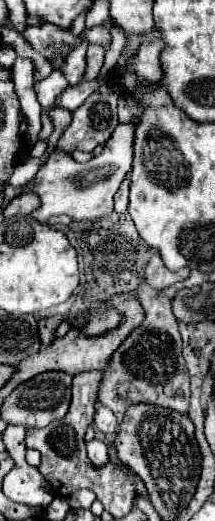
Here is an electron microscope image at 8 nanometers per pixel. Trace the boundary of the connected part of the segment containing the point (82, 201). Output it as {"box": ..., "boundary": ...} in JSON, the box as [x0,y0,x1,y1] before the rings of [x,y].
{"box":[25,123,133,223],"boundary":[[[133,123],[119,125],[109,137],[105,149],[87,163],[77,163],[71,153],[61,149],[51,149],[47,161],[39,167],[33,181],[25,185],[27,193],[35,193],[41,207],[31,213],[39,223],[47,223],[53,215],[69,215],[75,221],[95,221],[113,213],[113,195],[117,193],[121,181],[131,171],[133,159]]]}

